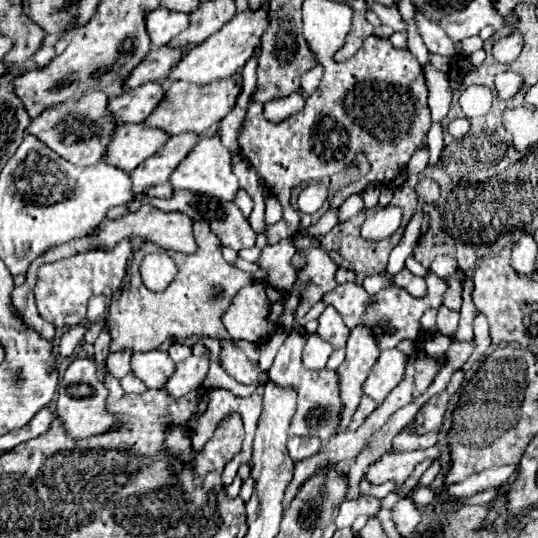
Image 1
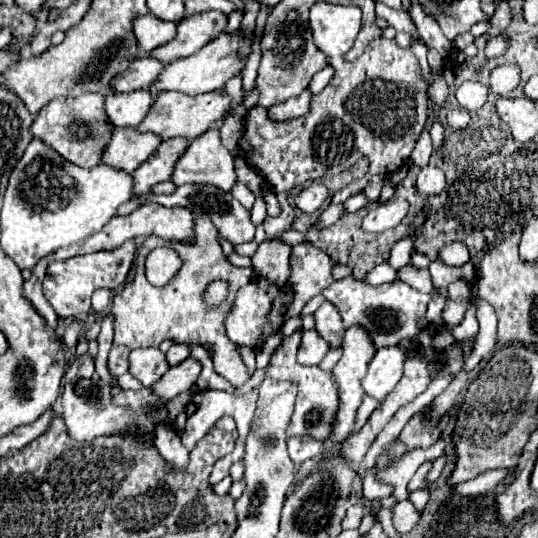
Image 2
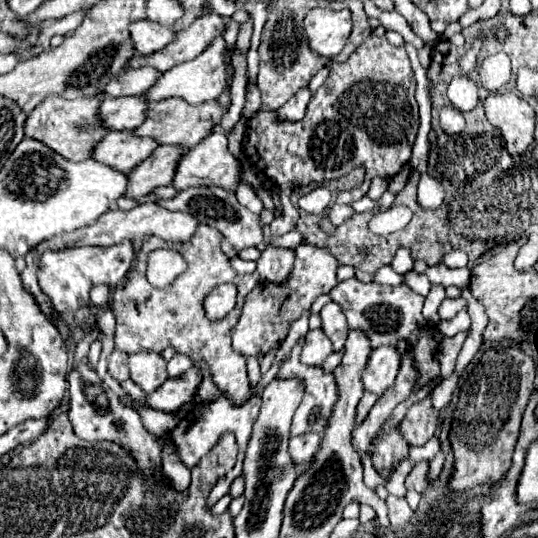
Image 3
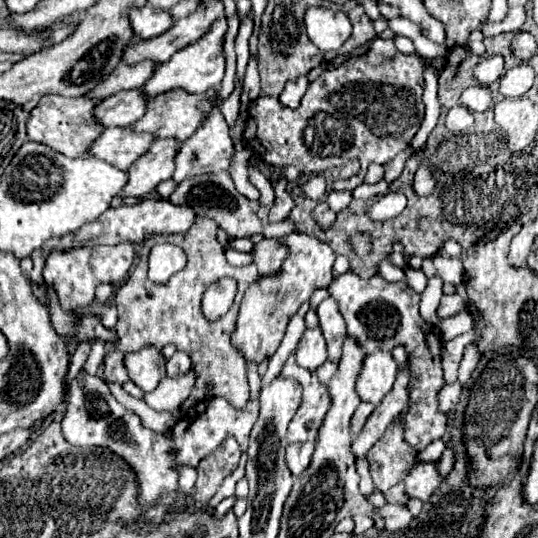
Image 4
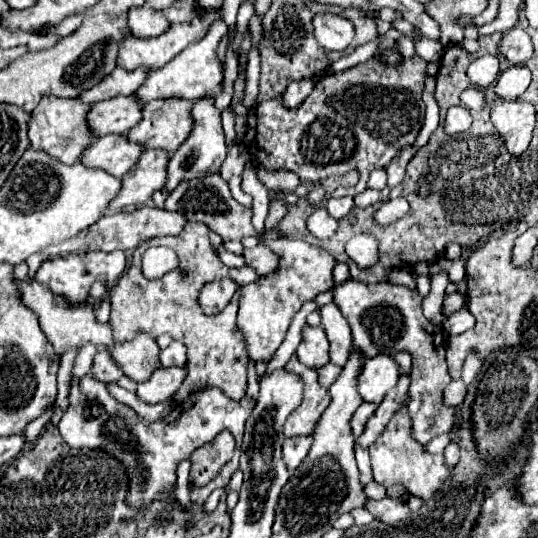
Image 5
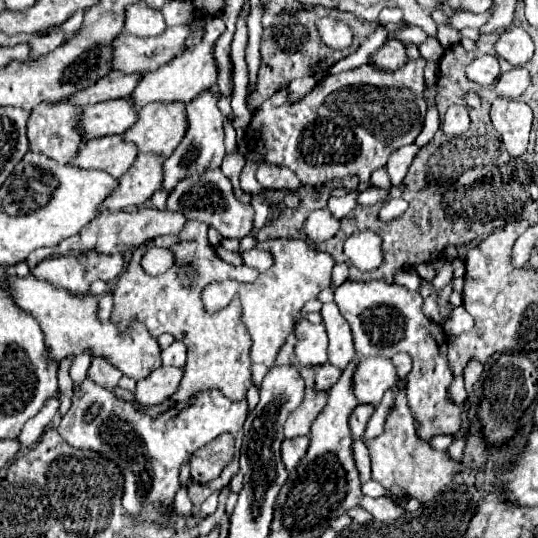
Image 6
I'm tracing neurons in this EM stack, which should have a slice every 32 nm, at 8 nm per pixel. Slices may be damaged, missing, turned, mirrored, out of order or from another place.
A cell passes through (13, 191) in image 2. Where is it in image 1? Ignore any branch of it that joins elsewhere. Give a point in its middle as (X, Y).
(40, 200)

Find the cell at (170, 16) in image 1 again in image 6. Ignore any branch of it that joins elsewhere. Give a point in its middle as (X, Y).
(142, 21)

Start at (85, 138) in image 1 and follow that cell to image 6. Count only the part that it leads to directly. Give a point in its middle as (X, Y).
(55, 129)

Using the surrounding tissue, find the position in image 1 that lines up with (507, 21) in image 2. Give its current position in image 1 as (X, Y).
(517, 25)

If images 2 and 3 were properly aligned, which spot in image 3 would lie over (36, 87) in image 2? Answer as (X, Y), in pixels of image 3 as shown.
(32, 89)

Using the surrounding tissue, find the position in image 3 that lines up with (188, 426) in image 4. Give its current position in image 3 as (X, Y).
(185, 429)

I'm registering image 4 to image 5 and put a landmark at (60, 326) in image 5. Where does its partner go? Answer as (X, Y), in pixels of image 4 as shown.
(70, 325)

